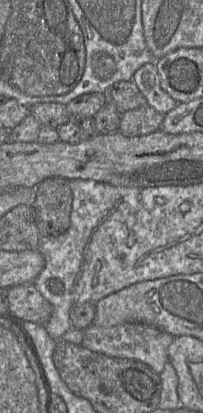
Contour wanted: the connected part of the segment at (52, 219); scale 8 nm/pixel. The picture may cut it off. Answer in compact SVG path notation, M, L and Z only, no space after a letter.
M47 178L35 187L32 207L40 237L54 237L67 231L72 204L73 193L66 178Z

